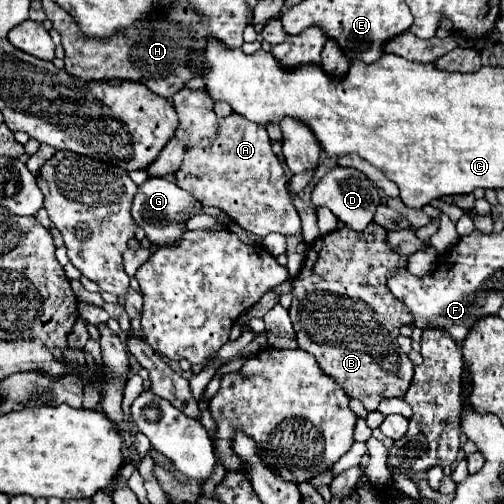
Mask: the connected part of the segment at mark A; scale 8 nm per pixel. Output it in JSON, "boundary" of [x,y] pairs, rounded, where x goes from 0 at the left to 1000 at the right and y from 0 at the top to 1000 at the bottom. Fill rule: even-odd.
{"boundary":[[[458,226],[454,234],[435,238],[435,266],[423,286],[399,282],[395,290],[375,294],[347,349],[351,369],[383,385],[403,409],[438,413],[462,440],[498,464],[601,464],[597,433],[569,385],[562,329],[538,294],[530,258],[474,226]]]}

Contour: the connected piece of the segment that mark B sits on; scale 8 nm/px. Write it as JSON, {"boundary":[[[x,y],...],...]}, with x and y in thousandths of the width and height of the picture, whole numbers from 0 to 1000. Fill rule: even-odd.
{"boundary":[[[736,440],[720,460],[700,460],[692,448],[681,448],[677,456],[661,456],[617,480],[605,500],[601,532],[581,552],[581,599],[573,611],[593,690],[621,702],[637,734],[669,754],[692,790],[716,794],[728,813],[748,813],[756,790],[800,790],[819,750],[819,718],[788,683],[792,651],[815,643],[819,631],[804,603],[796,603],[764,567],[772,544],[788,528],[808,524],[808,508],[772,496],[764,488],[764,464],[764,452]]]}

